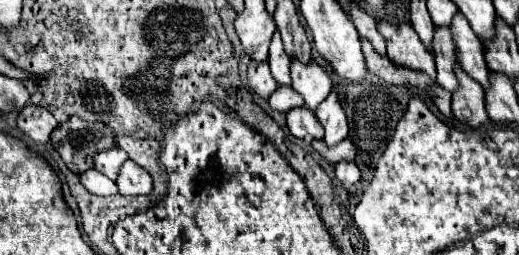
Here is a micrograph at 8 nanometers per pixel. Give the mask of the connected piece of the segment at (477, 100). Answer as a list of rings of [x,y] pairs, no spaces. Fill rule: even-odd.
[[[460,71],[460,91],[452,95],[452,111],[458,121],[472,129],[480,129],[490,121],[486,113],[484,89],[474,79],[468,79],[464,71]]]

